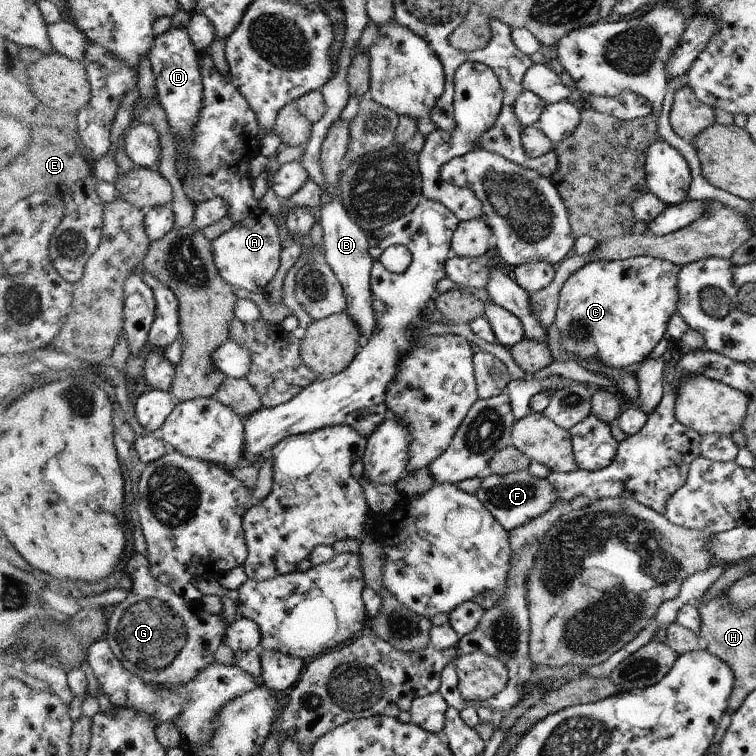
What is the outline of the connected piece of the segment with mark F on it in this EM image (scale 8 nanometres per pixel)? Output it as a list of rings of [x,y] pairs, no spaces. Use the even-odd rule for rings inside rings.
[[[528,469],[520,472],[508,473],[505,475],[492,474],[483,478],[481,485],[475,492],[476,498],[483,502],[484,506],[498,519],[507,529],[514,530],[528,524],[532,518],[542,516],[550,510],[554,502],[558,502],[558,492],[556,488],[546,479],[534,478]]]

